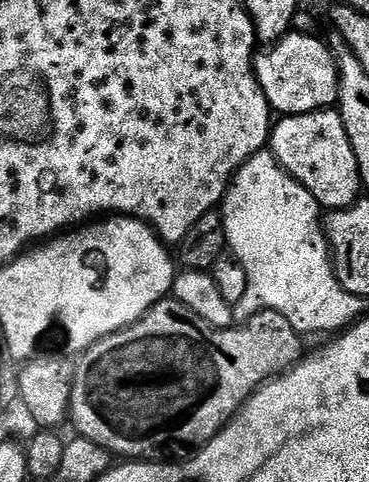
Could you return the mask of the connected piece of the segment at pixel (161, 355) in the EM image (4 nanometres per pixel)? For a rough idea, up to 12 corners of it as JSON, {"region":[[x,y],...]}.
{"region":[[168,298],[78,357],[70,427],[112,457],[209,443],[304,337]]}

